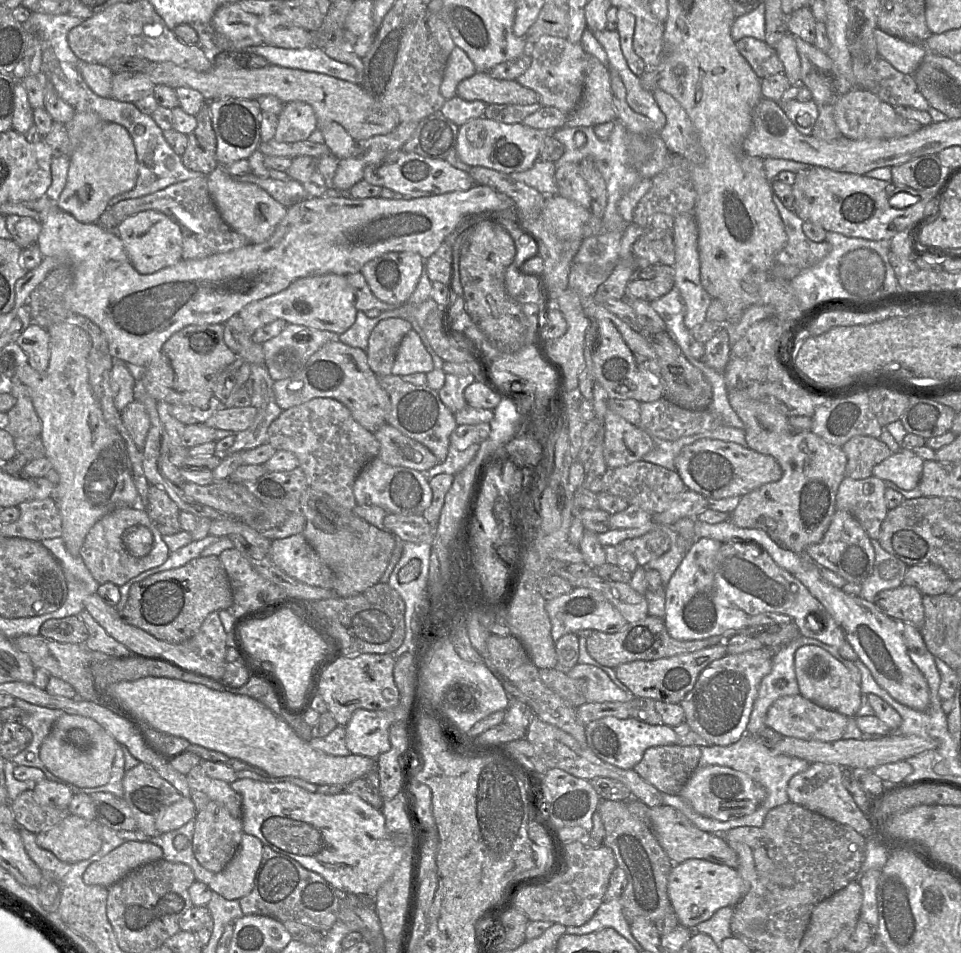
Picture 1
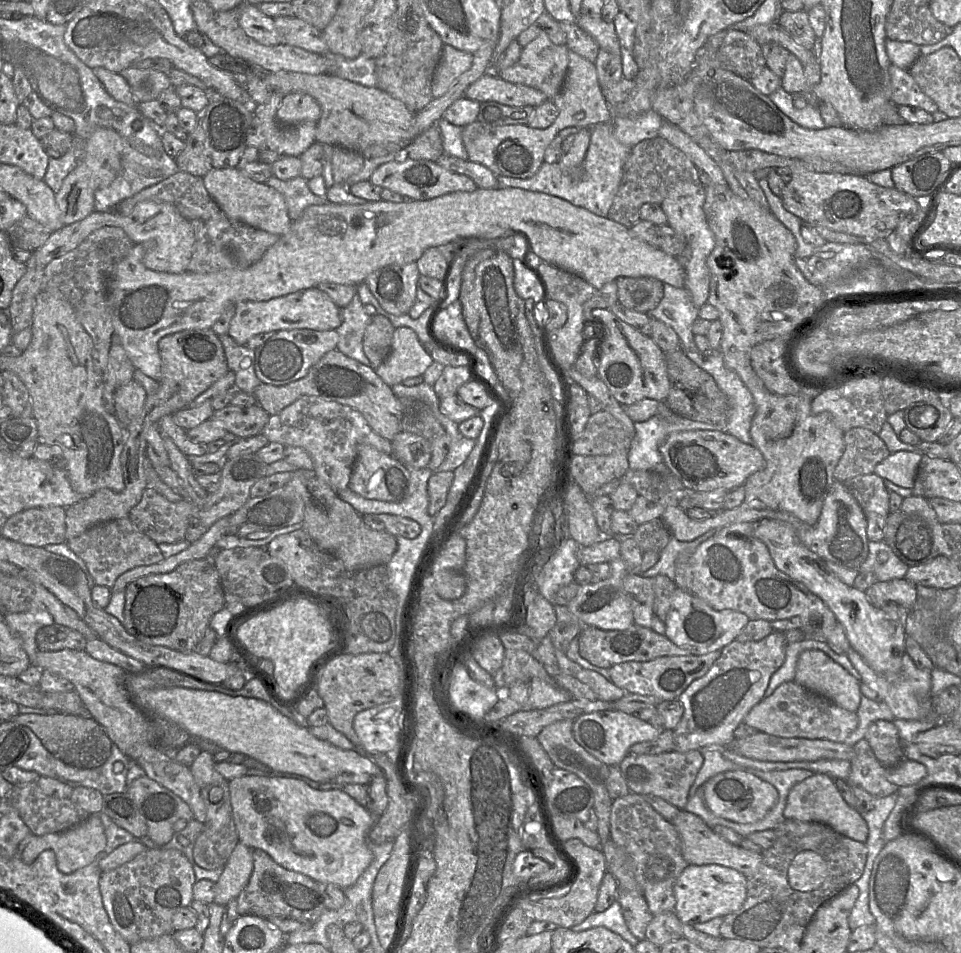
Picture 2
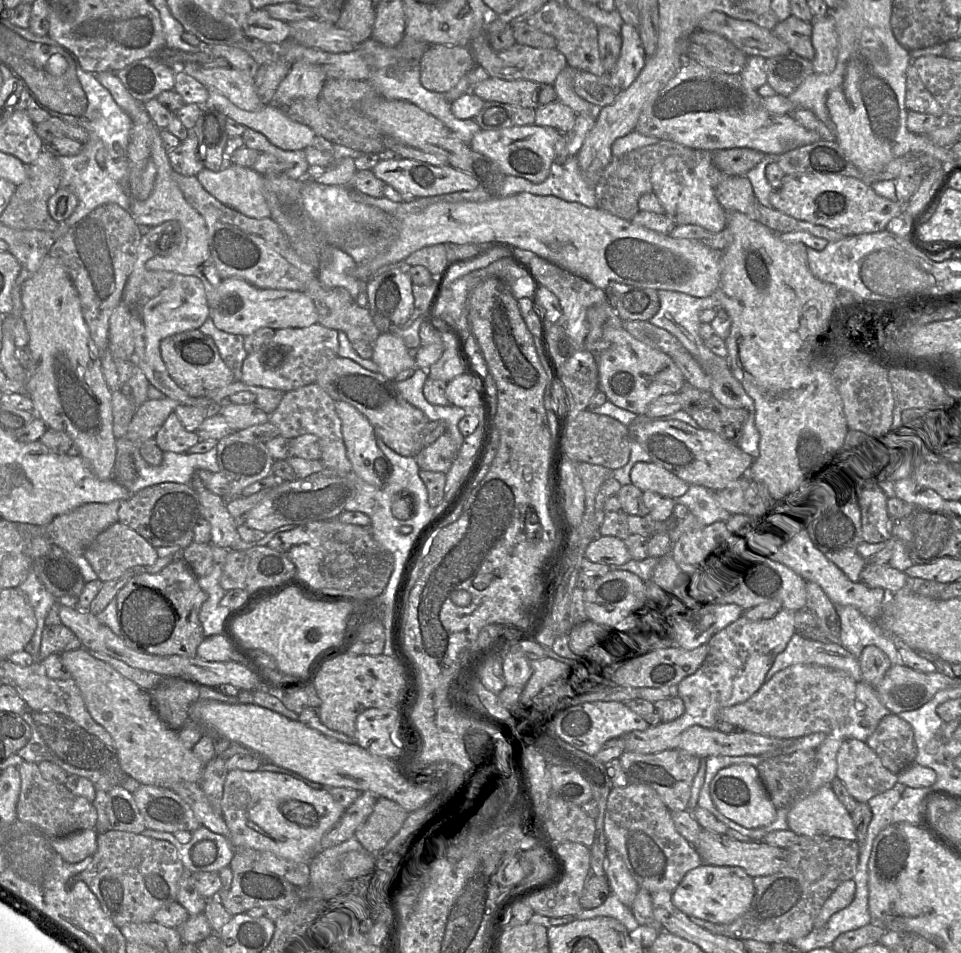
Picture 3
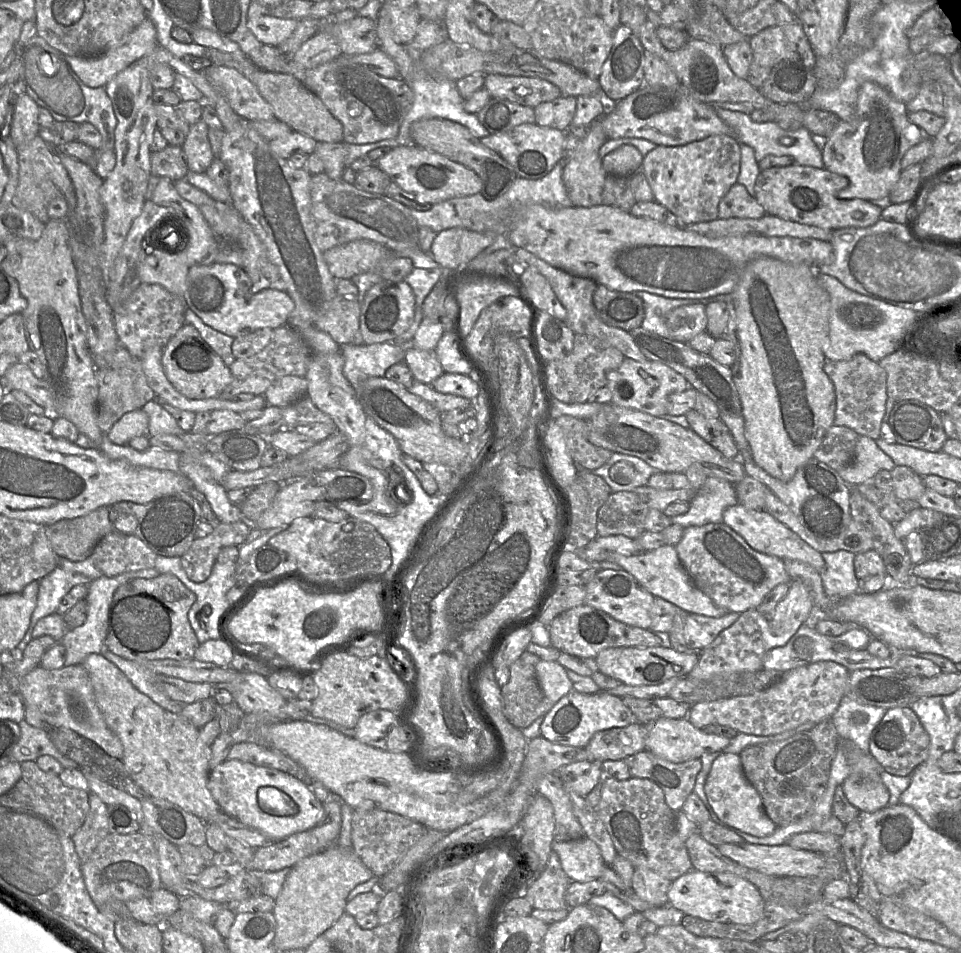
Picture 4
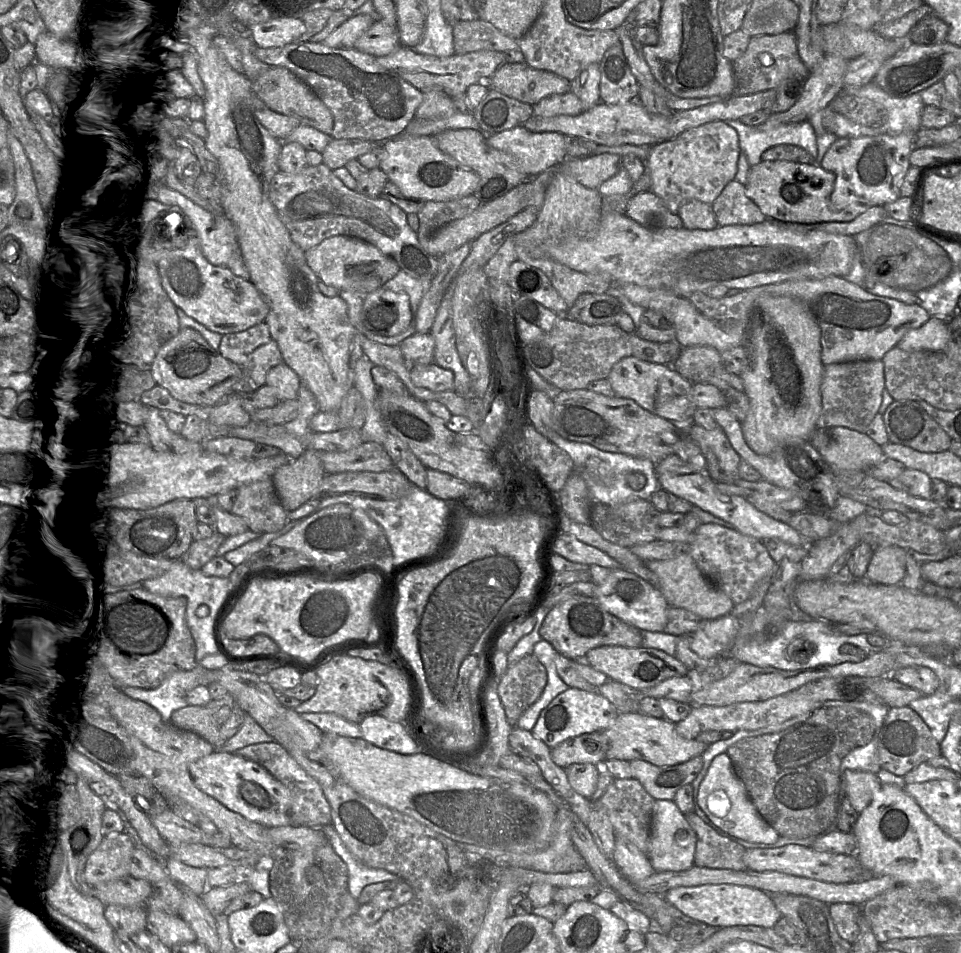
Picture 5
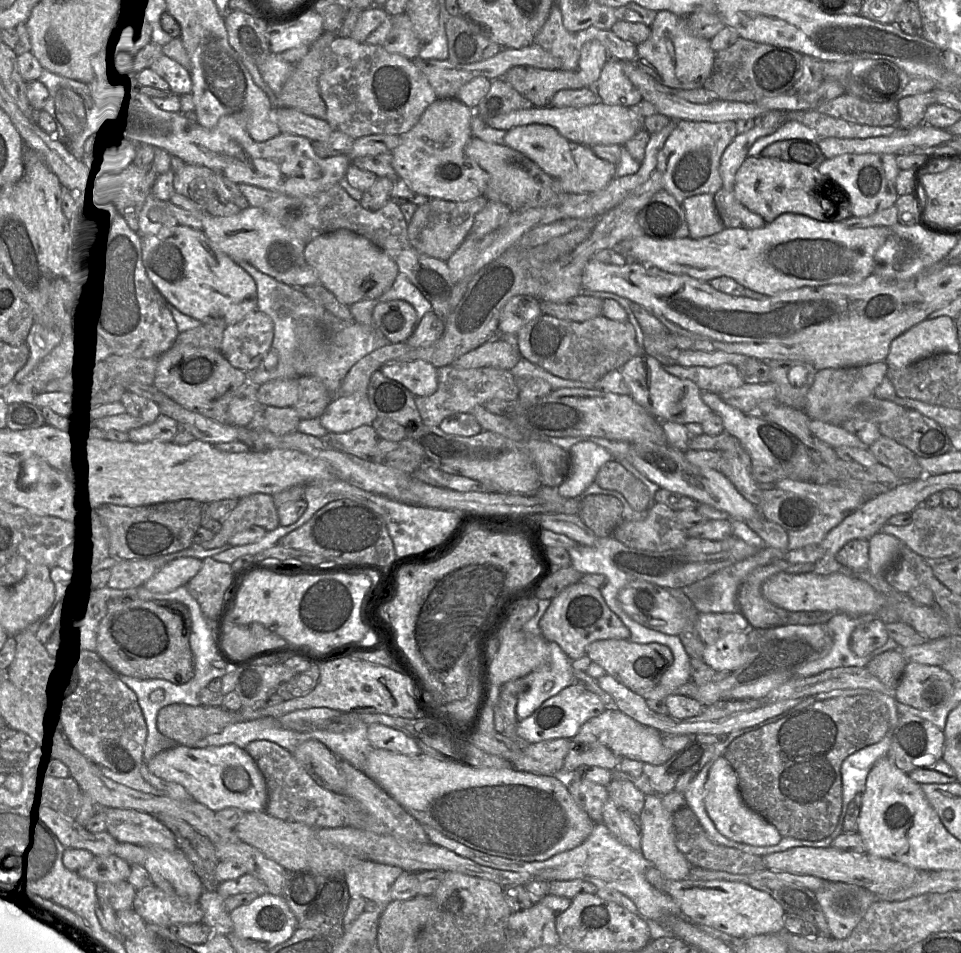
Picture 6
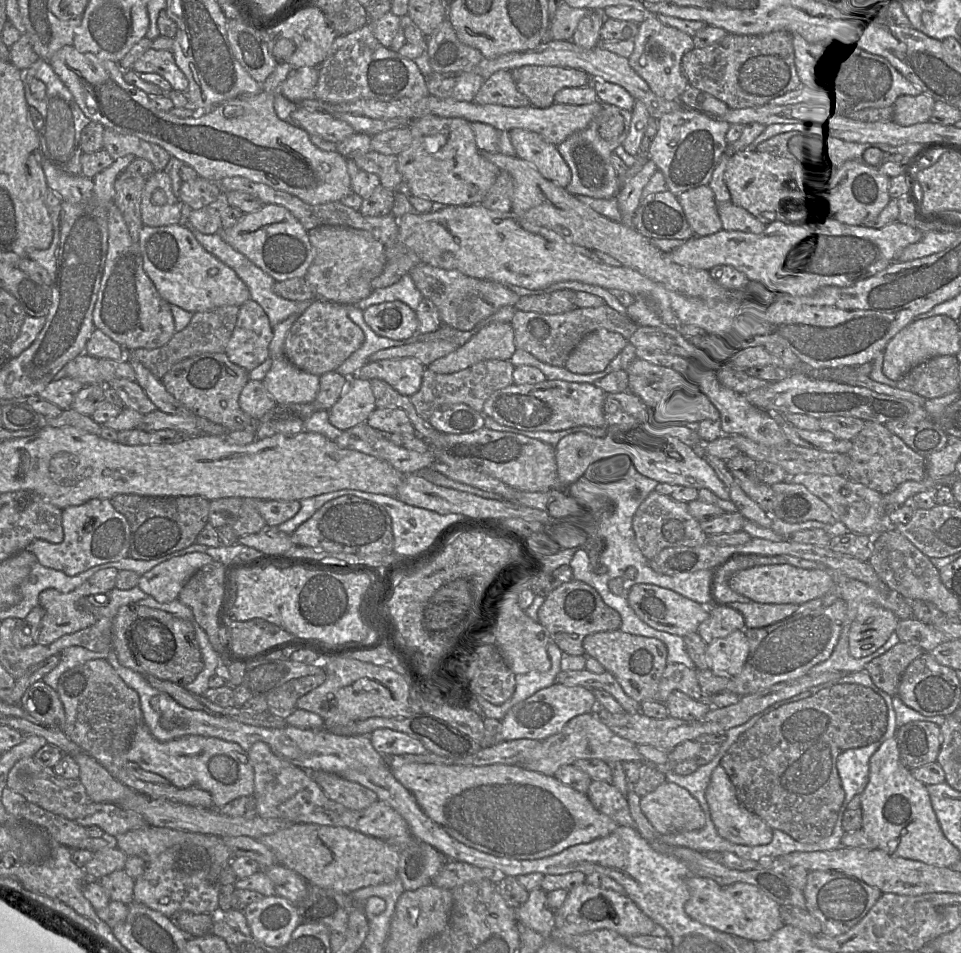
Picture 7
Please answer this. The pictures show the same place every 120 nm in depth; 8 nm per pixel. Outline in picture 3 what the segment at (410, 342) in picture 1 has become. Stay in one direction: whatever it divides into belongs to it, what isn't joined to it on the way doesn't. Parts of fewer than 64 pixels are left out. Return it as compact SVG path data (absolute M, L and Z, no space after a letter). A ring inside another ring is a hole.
M391 331L381 333L376 340L372 360L378 366L379 373L392 381L401 371L416 368L414 352L407 348L402 337Z

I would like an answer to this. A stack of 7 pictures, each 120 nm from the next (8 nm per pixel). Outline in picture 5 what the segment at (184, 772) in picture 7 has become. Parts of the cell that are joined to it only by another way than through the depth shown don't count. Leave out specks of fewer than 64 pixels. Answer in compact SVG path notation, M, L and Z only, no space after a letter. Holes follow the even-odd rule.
M214 750L212 754L192 762L189 765L189 772L198 789L246 819L259 823L266 828L290 825L289 809L291 808L291 795L289 790L264 767L254 761L235 753Z

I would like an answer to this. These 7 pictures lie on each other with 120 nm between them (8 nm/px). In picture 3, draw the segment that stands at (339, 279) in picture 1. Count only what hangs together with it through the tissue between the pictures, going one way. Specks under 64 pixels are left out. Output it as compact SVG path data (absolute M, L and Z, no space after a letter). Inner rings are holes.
M238 278L222 279L217 290L208 292L209 318L226 333L244 337L256 330L269 327L305 328L318 322L314 301L307 294L295 290L261 289Z

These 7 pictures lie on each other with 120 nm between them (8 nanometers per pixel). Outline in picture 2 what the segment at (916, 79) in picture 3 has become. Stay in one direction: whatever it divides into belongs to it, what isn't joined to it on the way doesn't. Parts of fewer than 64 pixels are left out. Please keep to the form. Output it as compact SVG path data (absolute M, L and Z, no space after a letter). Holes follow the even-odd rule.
M891 63L889 75L891 101L895 105L921 108L931 114L939 110L935 102L920 89L908 70L901 69Z

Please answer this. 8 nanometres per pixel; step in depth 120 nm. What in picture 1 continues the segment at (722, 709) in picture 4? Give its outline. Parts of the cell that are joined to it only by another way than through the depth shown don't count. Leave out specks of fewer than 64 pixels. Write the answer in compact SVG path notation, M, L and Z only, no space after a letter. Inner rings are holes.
M798 694L778 698L768 709L765 725L783 736L809 741L832 742L843 738L848 719L847 716L821 707Z

